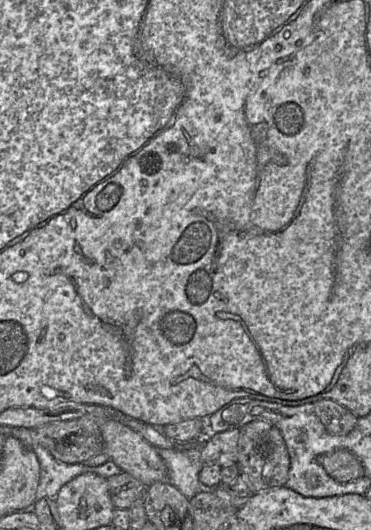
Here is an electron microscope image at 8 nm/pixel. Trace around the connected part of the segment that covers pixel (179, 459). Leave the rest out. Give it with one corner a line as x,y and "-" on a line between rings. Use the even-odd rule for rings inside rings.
179,447
156,448
156,450
167,466
169,483
178,488
188,499
192,499
202,490
199,481
199,472
203,466
200,461
200,447
192,452

